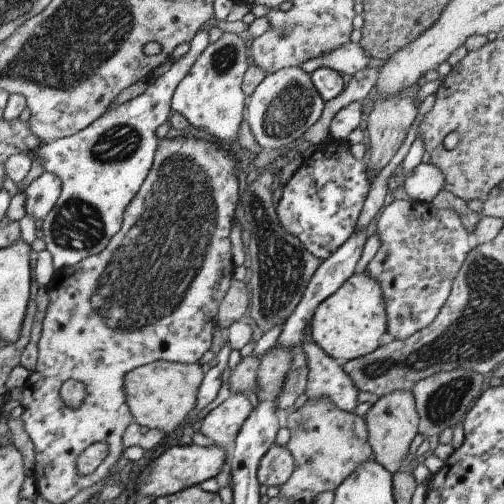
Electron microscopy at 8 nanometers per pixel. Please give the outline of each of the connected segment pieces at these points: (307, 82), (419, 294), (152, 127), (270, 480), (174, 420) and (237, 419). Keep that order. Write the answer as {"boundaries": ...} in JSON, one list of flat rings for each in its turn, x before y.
{"boundaries":[[[300,65,290,66,266,73,249,96,243,118,247,120,257,144,273,150,297,140,309,126,313,126,319,120,324,103,313,86,310,74]],[[399,193,382,209,375,224,375,233,379,235,380,245,365,270,382,288,386,310,386,332,401,340,427,326,435,318,449,294,453,277,471,249,470,239,460,218,449,209,434,209,430,203,417,205]],[[201,28,189,40,189,50,159,78,151,78,147,81,147,88,142,94,105,111,79,132,39,146,36,152,39,153,43,171,54,173,61,181,59,196,53,208,42,219,41,224,44,250,51,255,54,270,73,266,82,258,99,254,107,246,109,239,119,230,125,207,139,190,151,168,152,158,159,141,156,128,168,122,170,118,172,113,170,100,176,84,185,76,187,69,194,63,197,55,207,46,207,43,207,31]],[[273,444,259,460,256,479,261,486,282,485,293,472,294,460,285,446]],[[159,359,126,372,122,378,123,394,133,422,140,427,157,428,164,434,176,433,185,416,194,410,196,392,203,372,199,363,176,363]],[[230,394,200,420,199,434,205,435,217,446,229,444,234,441,250,410,251,404,244,395]]]}

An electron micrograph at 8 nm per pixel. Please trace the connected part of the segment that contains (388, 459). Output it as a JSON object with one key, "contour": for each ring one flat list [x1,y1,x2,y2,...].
{"contour":[[394,390,378,397,363,417,366,422,367,444,372,452,371,458,393,474,400,466,399,462,407,456,409,443,417,433,418,416,410,390]]}

